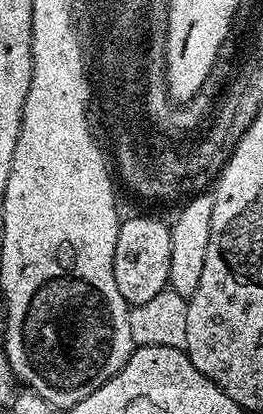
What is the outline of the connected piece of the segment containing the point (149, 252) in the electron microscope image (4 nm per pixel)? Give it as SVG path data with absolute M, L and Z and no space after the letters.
M133 216L122 221L115 244L115 282L119 294L132 307L145 304L168 287L171 238L168 223L153 216Z

